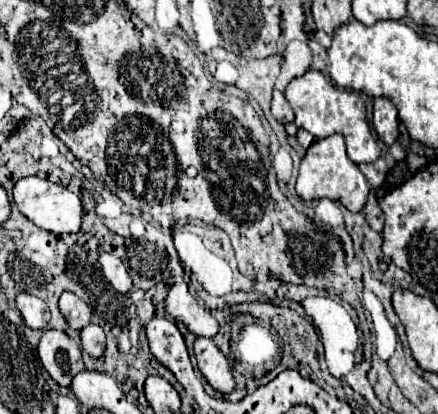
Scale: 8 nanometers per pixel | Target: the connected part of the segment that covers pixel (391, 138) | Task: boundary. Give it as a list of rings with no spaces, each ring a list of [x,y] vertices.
[[[388,98],[374,100],[372,126],[384,144],[392,146],[396,142],[396,138],[398,138],[398,110]]]

